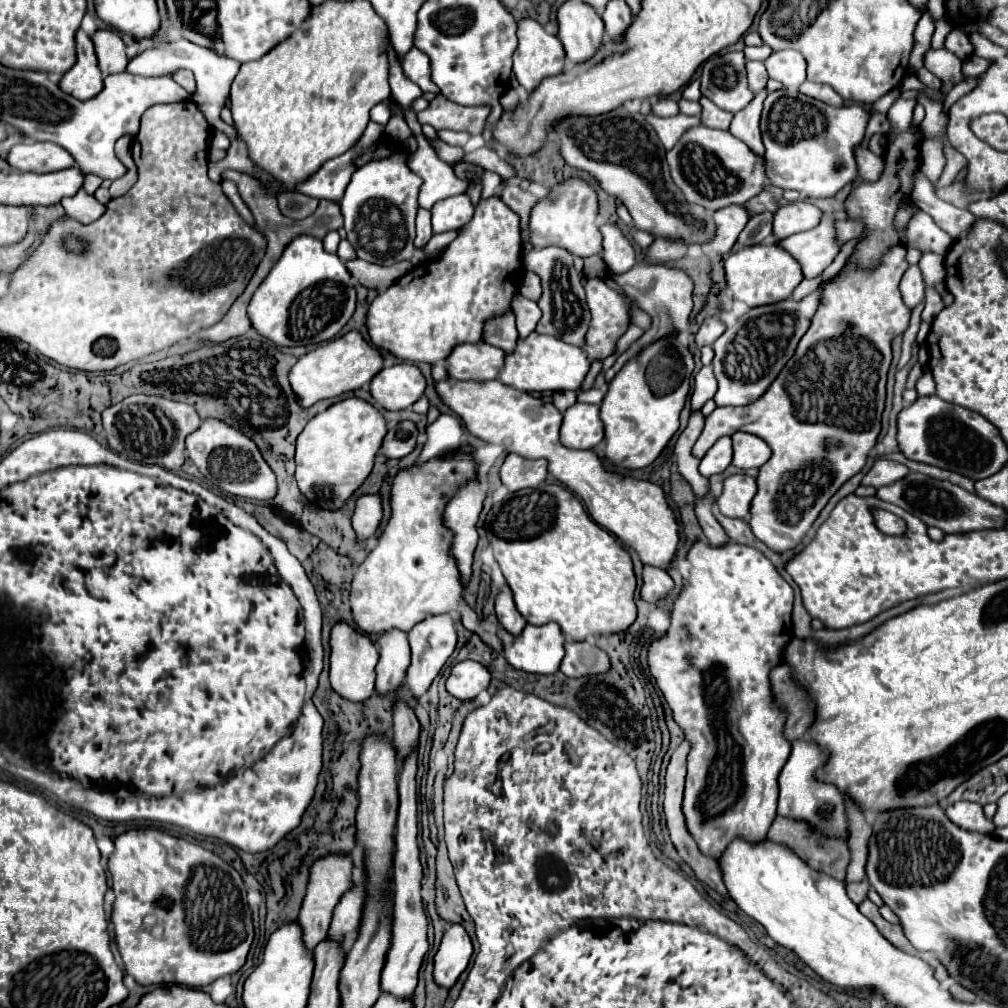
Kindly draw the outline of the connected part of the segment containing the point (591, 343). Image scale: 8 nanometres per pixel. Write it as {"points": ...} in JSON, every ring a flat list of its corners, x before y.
{"points":[[588,278,584,288,588,308,592,312,584,350,590,360,604,360,614,352,616,340,628,328,630,298,620,296,616,290,608,288,600,278]]}

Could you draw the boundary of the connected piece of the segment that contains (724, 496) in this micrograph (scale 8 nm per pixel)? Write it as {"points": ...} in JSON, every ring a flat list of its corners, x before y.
{"points":[[734,474,724,478,722,494,716,498,716,508,730,518,744,518,748,514,748,504,756,494,756,482,752,476]]}

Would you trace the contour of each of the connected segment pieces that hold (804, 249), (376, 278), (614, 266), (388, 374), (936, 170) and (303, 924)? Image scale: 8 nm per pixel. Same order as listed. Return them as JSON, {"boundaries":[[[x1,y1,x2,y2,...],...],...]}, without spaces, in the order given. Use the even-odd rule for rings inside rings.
{"boundaries":[[[824,214,822,222,816,228,782,238,778,240,778,246,782,246,798,260,804,278,818,278,824,268,832,264,840,250,834,240,834,218]],[[350,260,346,262,346,268,348,272,358,278,358,282,366,288,388,288,392,286,398,278,402,278,410,268,412,264,410,262,398,262,398,264,392,264,392,266,378,266,378,264,370,264,366,260]],[[600,226,602,232,602,260,606,262,606,268,612,274,622,274,628,272,634,264,634,248,630,244,630,240,622,234,622,230,618,230,616,226]],[[400,362,378,372,370,384,374,400,386,410,404,410,412,406,426,388,426,378,416,364]],[[927,138,920,145,920,169,934,185,943,172,946,159,940,139]],[[326,856,320,858,312,870,310,870,310,884,308,884,308,894,304,898,300,916,298,916,298,924,302,928,302,938,304,938,304,946,314,952,314,948,326,940,328,936,328,926,332,920,332,910,334,904,338,904,340,896,352,888,352,856]]]}

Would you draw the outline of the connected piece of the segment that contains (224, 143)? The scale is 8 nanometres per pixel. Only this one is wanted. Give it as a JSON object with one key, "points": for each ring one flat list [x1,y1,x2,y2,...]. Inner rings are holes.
{"points":[[212,130,208,144,210,144,212,148,218,148,218,150,228,150,228,146,230,146,230,140,228,140,228,136,226,136,224,132]]}

